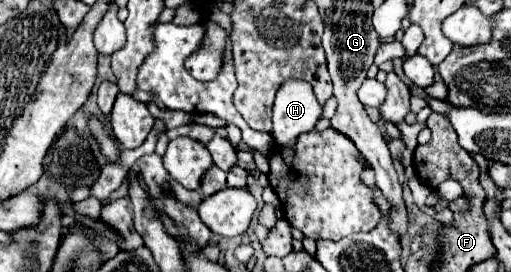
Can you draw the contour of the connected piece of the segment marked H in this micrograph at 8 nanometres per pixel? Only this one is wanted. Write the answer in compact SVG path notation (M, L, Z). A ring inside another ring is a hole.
M286 80L274 100L272 136L278 146L292 146L298 134L314 130L324 106L316 100L306 80Z

